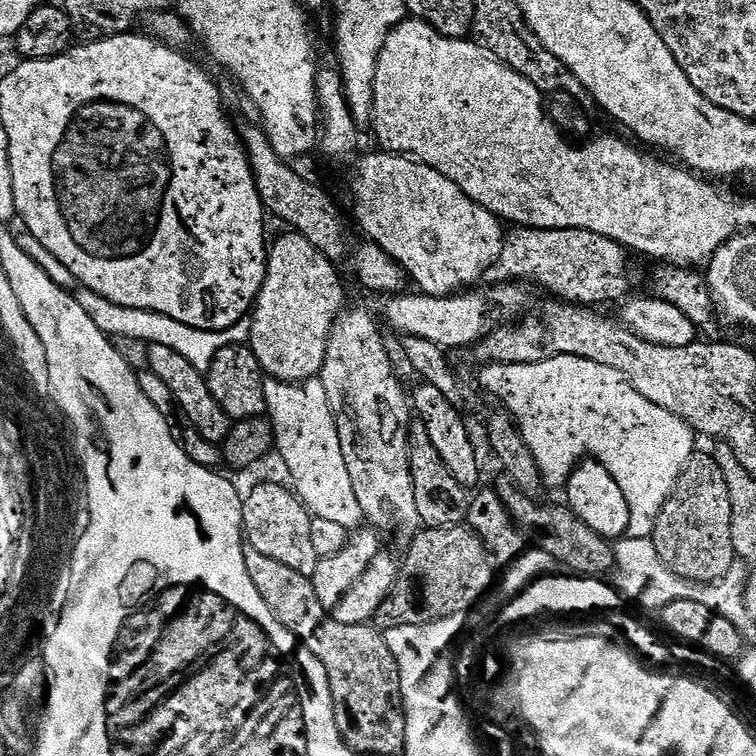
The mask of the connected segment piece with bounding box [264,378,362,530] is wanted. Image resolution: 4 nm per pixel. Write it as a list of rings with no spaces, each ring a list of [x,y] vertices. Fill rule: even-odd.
[[[318,378],[305,380],[298,384],[287,384],[285,380],[265,379],[266,416],[272,421],[272,432],[276,436],[275,451],[280,451],[284,459],[284,468],[288,471],[291,487],[312,516],[326,518],[337,526],[346,526],[349,530],[361,527],[362,517],[358,498],[354,498],[354,486],[350,486],[350,474],[346,470],[346,458],[342,458],[342,446],[338,442],[336,419],[330,402],[326,398],[326,386]]]

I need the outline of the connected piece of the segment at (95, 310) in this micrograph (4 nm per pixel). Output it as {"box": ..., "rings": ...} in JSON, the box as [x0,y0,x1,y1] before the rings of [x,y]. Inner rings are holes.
{"box":[74,286,252,374],"rings":[[[83,286],[76,288],[74,295],[76,301],[82,306],[82,310],[86,310],[86,314],[90,314],[90,318],[94,318],[94,326],[98,326],[98,330],[102,330],[105,336],[109,338],[116,336],[145,337],[149,344],[170,346],[170,350],[174,350],[174,354],[182,354],[182,358],[186,358],[186,362],[190,362],[190,366],[194,366],[194,370],[205,374],[210,370],[210,362],[214,362],[218,350],[226,350],[226,346],[235,344],[248,344],[252,339],[252,322],[248,318],[234,322],[234,326],[230,326],[226,330],[198,330],[194,326],[186,326],[186,322],[178,322],[166,314],[137,308],[123,308]]]}

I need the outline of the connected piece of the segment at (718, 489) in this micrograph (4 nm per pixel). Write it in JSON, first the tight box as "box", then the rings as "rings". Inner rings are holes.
{"box":[650,451,738,584],"rings":[[[693,451],[686,462],[668,501],[656,516],[650,539],[662,562],[674,574],[696,584],[710,584],[722,579],[738,557],[730,534],[730,486],[726,486],[726,477],[715,455],[700,451]]]}

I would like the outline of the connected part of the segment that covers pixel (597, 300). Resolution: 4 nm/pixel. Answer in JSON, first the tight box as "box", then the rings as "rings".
{"box":[486,228,632,306],"rings":[[[522,228],[507,237],[502,254],[492,263],[486,276],[489,281],[506,284],[509,282],[525,282],[533,280],[541,284],[548,293],[558,297],[561,301],[581,306],[604,306],[607,300],[616,300],[619,296],[627,297],[632,288],[632,276],[628,273],[628,259],[630,253],[618,242],[606,238],[602,234],[594,234],[590,230],[577,228]]]}

